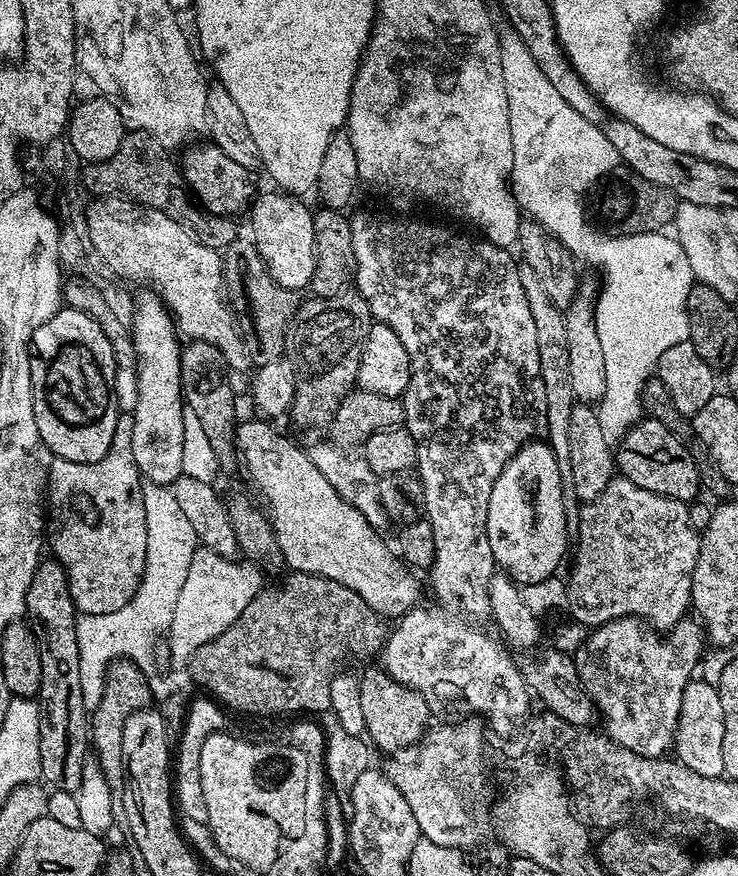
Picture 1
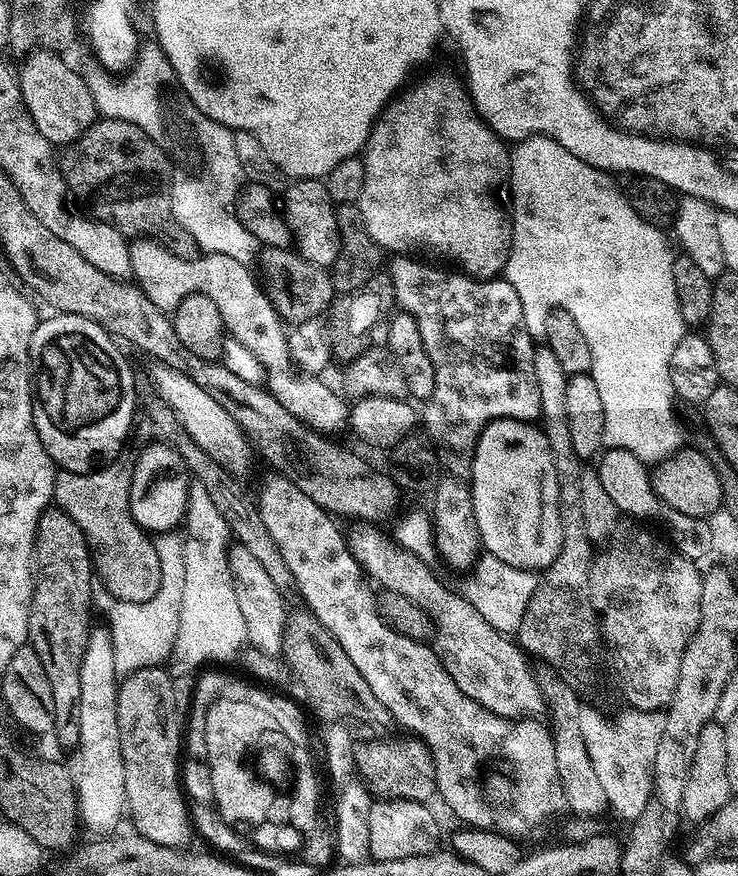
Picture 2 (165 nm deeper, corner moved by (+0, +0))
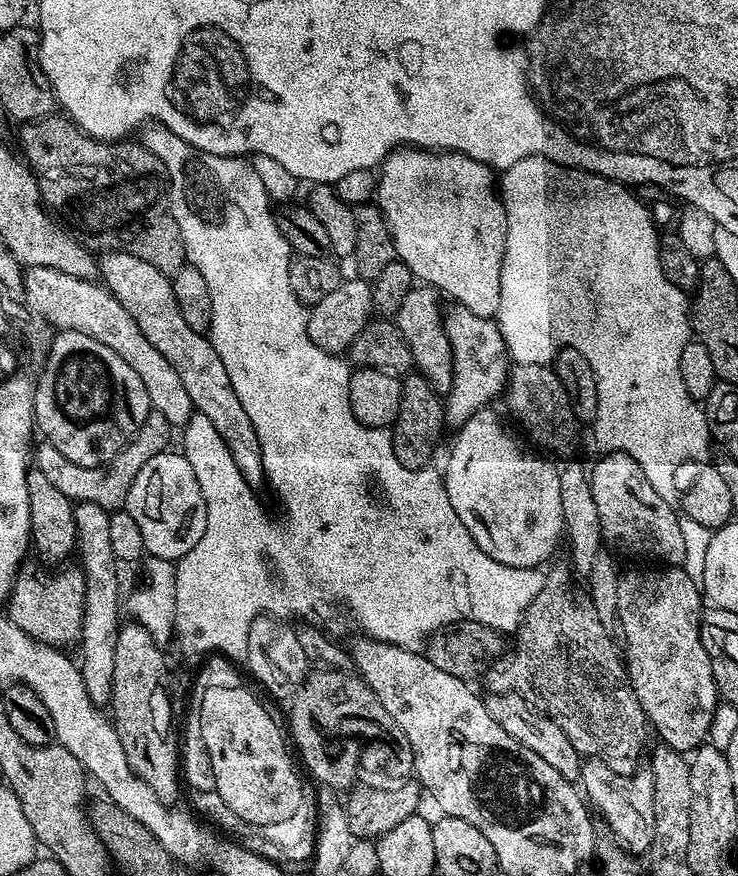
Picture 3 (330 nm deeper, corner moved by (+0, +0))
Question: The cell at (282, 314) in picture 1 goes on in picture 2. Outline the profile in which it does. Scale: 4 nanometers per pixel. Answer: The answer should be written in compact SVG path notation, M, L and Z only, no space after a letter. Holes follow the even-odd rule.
M261 247L258 252L259 262L259 283L285 325L315 320L323 317L331 308L334 289L329 269L320 268L314 262L306 262L306 258L302 258L299 252L292 248Z

